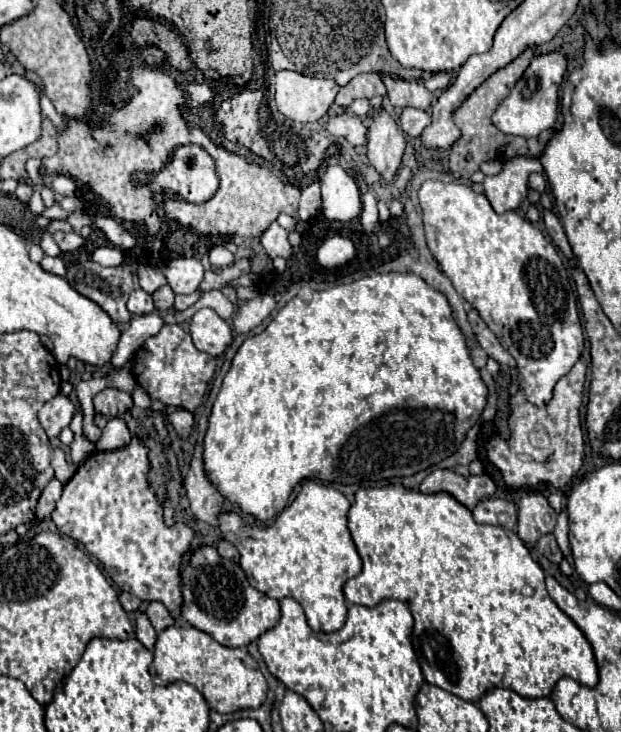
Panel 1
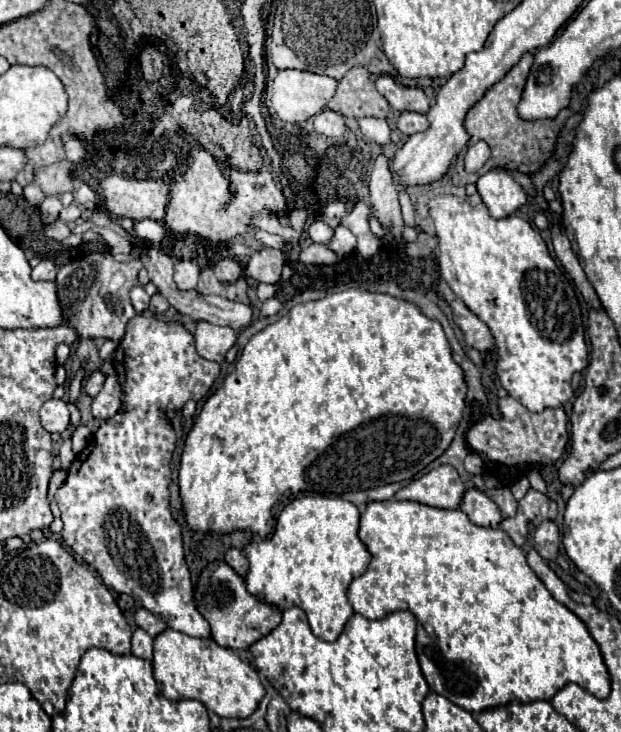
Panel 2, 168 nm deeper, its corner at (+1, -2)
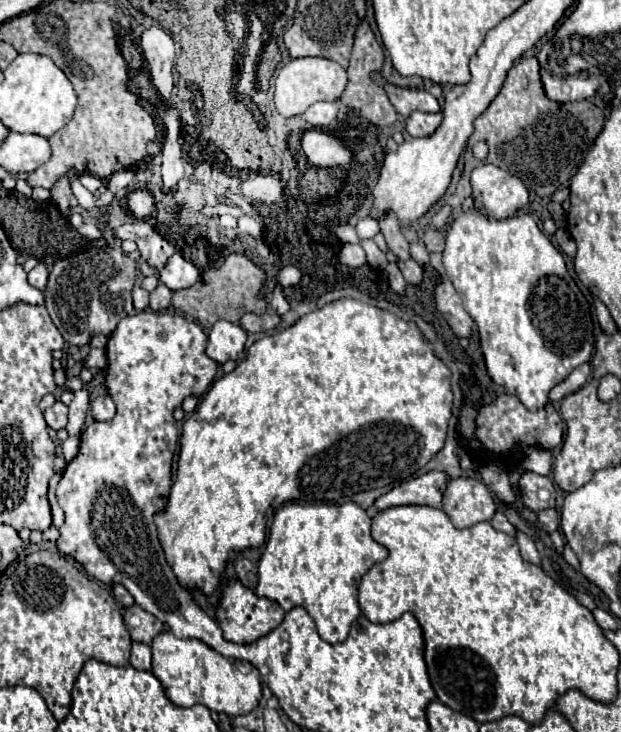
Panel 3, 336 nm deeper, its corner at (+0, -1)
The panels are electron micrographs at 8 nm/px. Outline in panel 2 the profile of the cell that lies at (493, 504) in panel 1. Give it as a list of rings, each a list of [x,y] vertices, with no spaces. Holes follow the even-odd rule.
[[[468,488],[464,492],[464,500],[460,504],[460,510],[466,512],[466,516],[478,524],[478,526],[488,526],[488,528],[498,528],[502,514],[498,506],[478,488]]]

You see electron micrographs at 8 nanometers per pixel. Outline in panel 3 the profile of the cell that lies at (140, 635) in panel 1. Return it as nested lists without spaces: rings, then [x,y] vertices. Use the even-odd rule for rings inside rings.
[[[133,643],[129,664],[133,665],[135,669],[151,671],[151,647],[147,643]]]

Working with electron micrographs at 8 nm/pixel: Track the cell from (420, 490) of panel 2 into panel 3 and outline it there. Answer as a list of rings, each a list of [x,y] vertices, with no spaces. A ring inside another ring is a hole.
[[[429,471],[417,479],[393,487],[389,493],[385,493],[375,501],[375,507],[379,511],[395,505],[441,507],[447,483],[449,483],[449,475],[445,471]]]

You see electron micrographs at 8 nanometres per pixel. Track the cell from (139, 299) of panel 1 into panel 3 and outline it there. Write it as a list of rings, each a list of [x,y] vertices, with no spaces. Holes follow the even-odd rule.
[[[135,287],[133,289],[133,303],[135,303],[135,311],[147,309],[147,305],[149,305],[149,293],[145,289],[141,289],[141,287]]]

